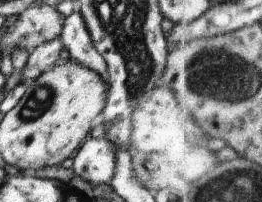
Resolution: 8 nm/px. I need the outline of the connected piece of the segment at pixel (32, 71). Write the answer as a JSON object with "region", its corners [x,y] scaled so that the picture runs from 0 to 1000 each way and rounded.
{"region":[[[221,188],[137,228],[107,267],[103,297],[76,356],[80,416],[103,416],[218,312],[225,302],[221,267],[233,243],[240,243],[237,218]]]}

